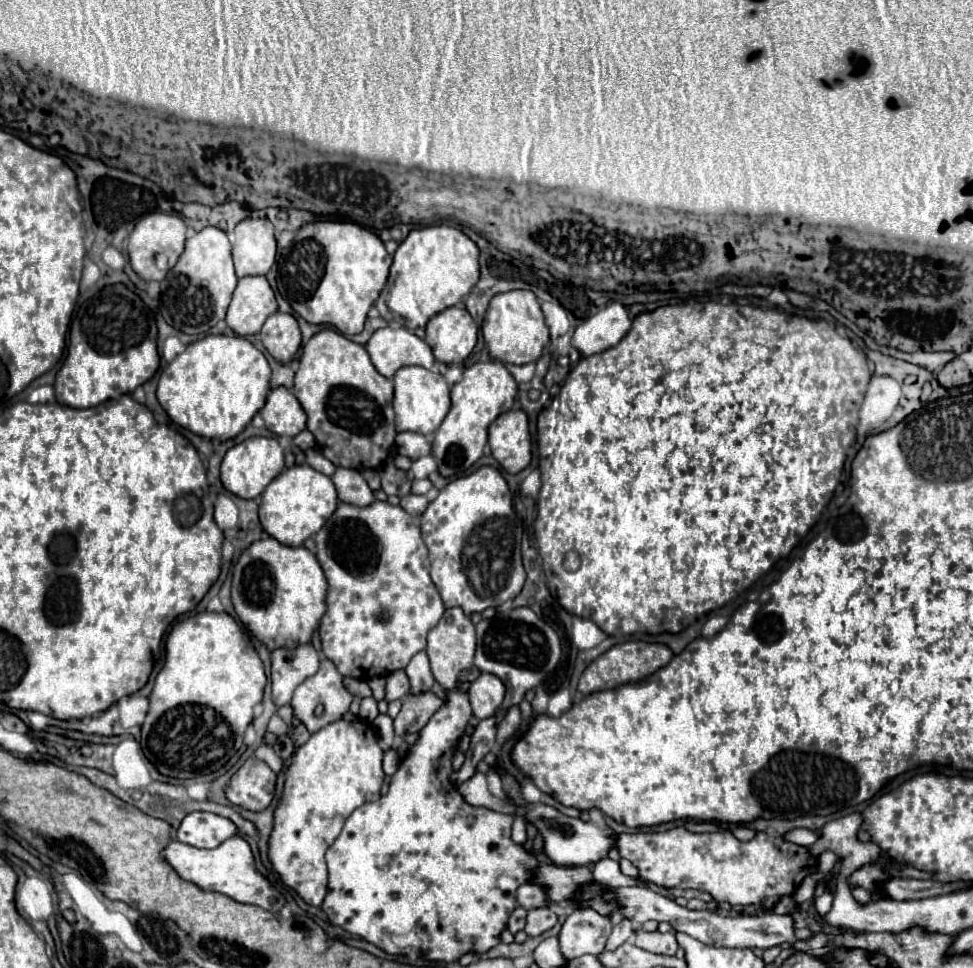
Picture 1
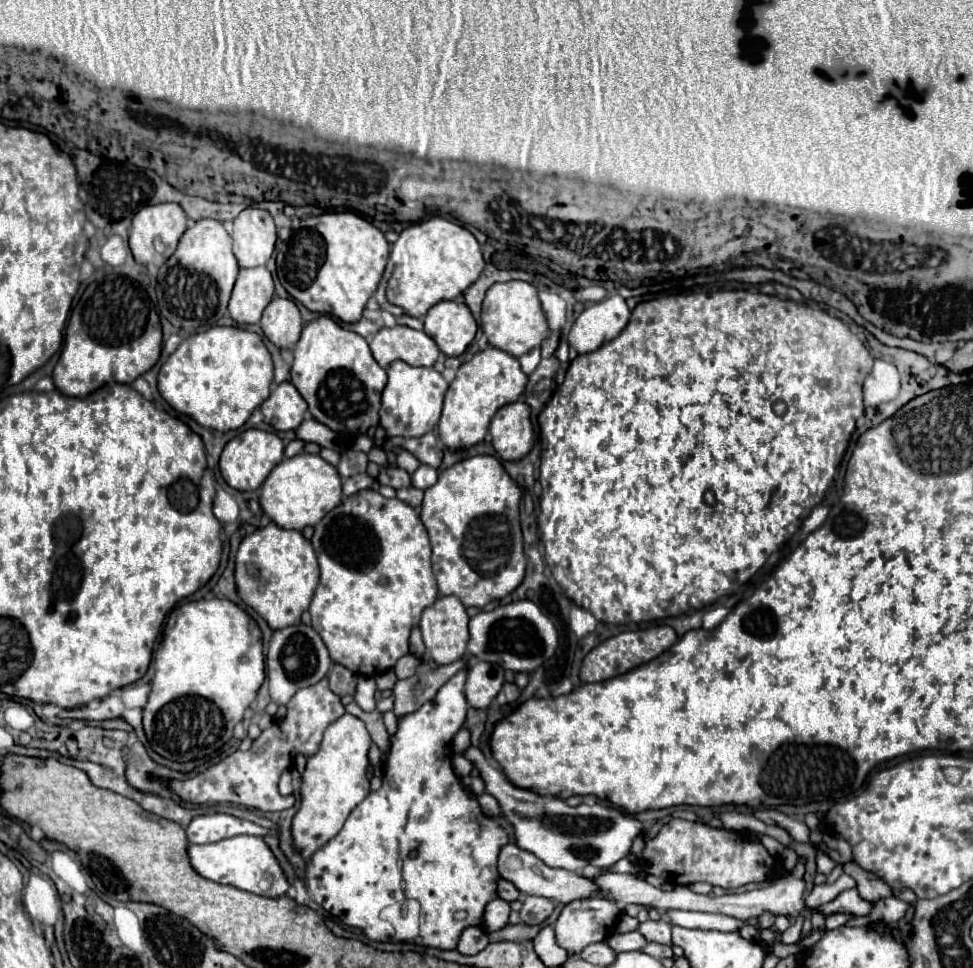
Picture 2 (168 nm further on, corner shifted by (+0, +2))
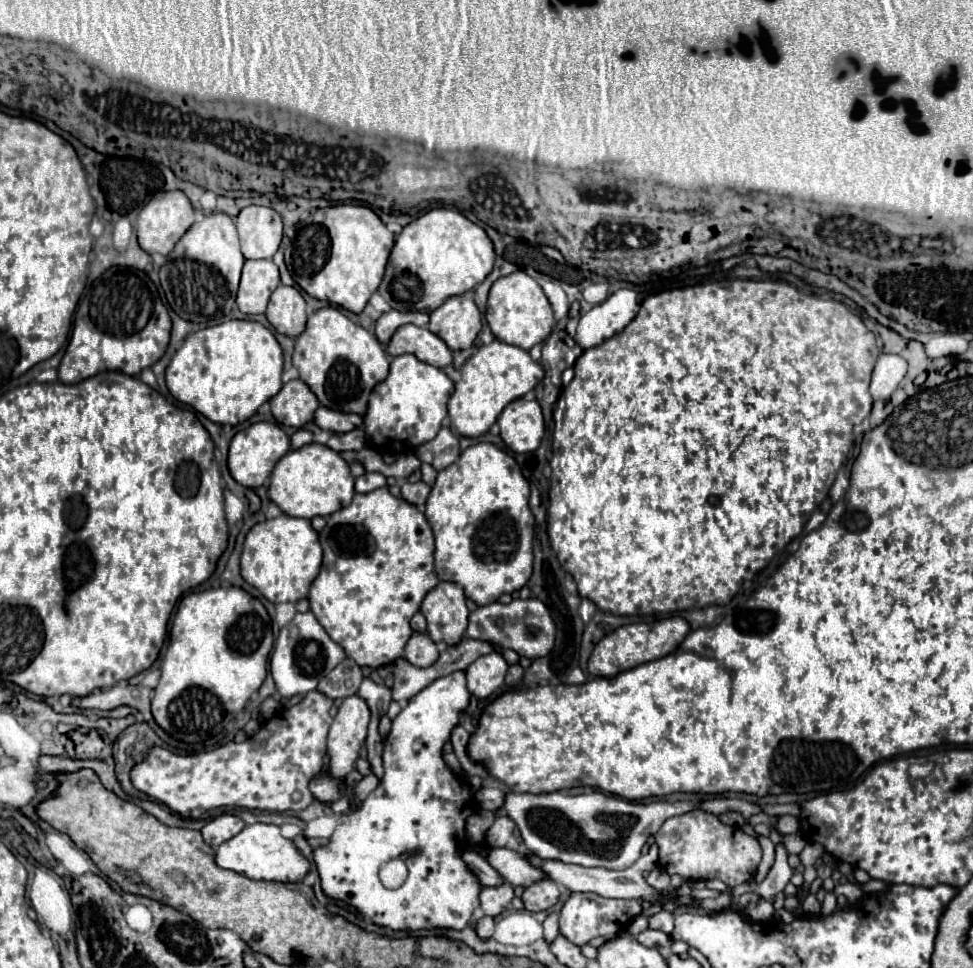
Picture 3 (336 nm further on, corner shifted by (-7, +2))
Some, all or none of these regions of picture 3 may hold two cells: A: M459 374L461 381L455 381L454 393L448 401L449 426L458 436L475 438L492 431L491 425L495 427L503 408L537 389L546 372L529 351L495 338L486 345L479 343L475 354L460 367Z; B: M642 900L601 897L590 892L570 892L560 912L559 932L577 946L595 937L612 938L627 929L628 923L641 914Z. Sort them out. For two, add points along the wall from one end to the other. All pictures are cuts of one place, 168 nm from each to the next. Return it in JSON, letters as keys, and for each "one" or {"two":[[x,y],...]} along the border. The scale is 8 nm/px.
{"A":"one","B":"one"}

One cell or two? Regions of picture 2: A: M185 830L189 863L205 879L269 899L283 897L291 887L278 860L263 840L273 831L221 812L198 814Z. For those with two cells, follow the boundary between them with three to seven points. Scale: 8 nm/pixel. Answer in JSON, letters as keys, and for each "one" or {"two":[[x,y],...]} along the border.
{"A":{"two":[[262,837],[243,833],[221,838],[213,842],[187,844]]}}

